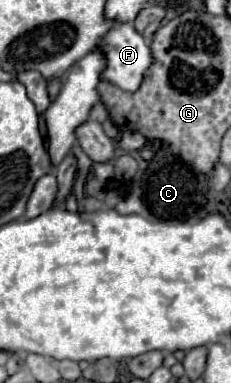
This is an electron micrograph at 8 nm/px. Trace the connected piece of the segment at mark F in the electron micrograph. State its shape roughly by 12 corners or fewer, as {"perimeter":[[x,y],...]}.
{"perimeter":[[133,25],[109,29],[103,79],[137,91],[153,51]]}

